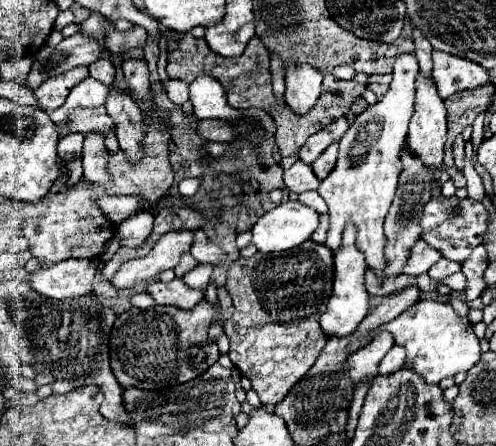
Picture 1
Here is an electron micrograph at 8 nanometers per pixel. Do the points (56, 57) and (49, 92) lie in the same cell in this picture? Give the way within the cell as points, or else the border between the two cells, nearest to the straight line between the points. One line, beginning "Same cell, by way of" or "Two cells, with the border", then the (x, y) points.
Two cells, with the border (34, 91), (49, 78), (57, 76), (57, 74), (64, 74), (79, 66), (88, 67)

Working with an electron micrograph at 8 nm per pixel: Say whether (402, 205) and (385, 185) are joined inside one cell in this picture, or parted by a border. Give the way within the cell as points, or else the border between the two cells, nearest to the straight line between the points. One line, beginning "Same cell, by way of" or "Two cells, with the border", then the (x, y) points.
Two cells, with the border (384, 279), (386, 268), (384, 257), (386, 246), (383, 228), (384, 219), (393, 203), (398, 188), (398, 179), (403, 171), (402, 155), (407, 146)

